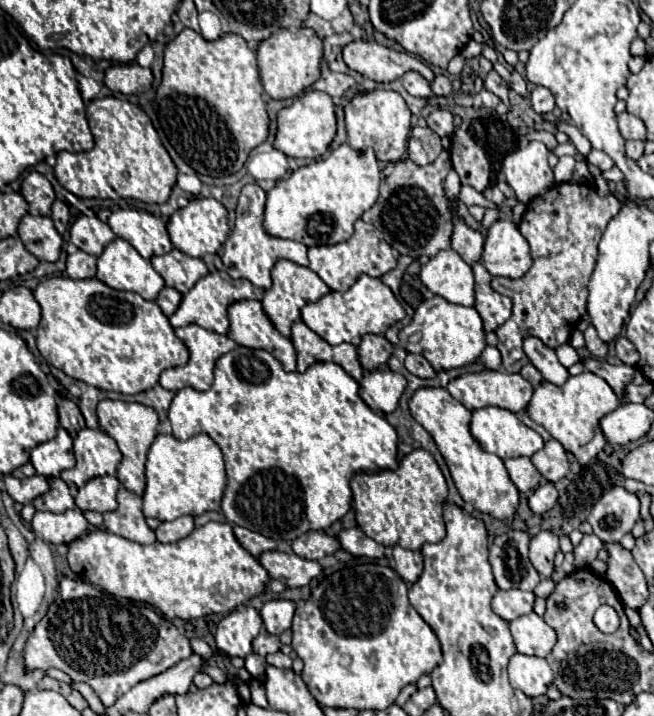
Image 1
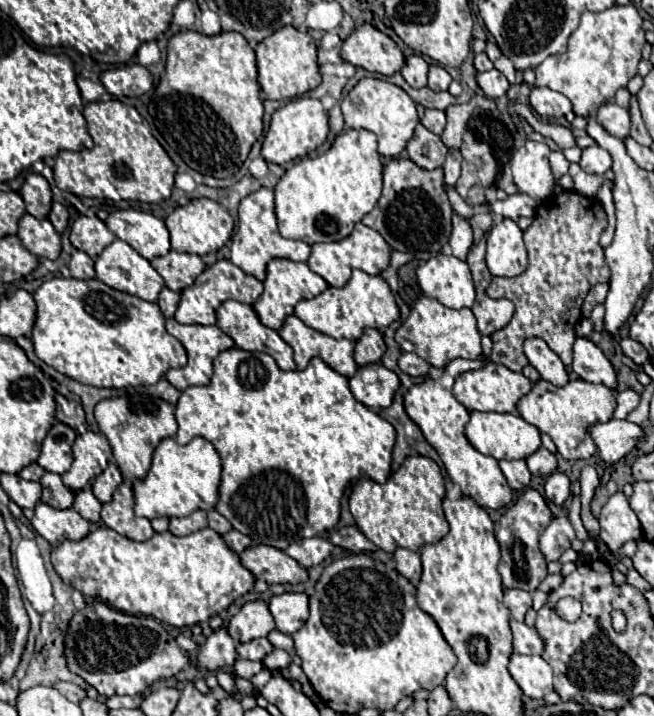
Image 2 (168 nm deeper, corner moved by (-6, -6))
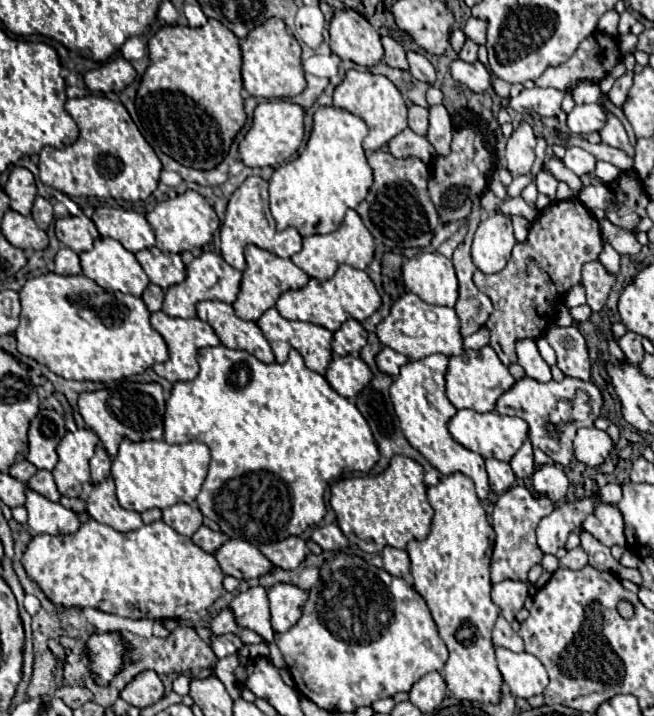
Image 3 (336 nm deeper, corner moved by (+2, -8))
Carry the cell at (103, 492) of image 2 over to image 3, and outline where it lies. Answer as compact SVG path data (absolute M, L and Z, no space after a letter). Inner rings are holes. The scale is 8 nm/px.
M97 444L95 448L95 456L89 460L89 466L91 466L91 482L93 484L99 484L101 480L105 480L111 472L111 456L107 454L107 450Z

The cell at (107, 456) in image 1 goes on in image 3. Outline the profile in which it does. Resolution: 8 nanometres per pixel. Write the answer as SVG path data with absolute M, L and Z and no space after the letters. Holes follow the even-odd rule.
M91 430L67 432L57 446L59 462L53 468L55 484L61 496L81 496L83 484L89 482L89 458L97 446L97 436Z

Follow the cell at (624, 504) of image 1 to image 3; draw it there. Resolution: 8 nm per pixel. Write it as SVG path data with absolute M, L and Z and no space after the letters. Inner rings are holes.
M599 504L581 524L585 532L595 536L605 546L625 546L625 534L623 534L623 516L615 506Z

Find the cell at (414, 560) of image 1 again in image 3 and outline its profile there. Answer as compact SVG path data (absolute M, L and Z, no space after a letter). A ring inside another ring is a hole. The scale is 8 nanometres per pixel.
M385 546L381 552L383 558L383 568L397 578L405 578L409 576L409 556L405 550L397 550L391 546Z

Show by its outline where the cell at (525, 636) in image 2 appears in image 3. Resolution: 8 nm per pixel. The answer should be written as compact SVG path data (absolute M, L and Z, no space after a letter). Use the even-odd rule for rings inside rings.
M499 616L493 626L493 644L503 646L511 652L523 652L523 640L519 638L519 634L511 628L511 624L503 616Z

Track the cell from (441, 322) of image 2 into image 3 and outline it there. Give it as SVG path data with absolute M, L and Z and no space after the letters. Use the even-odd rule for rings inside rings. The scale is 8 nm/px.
M405 292L391 306L389 316L377 324L375 332L383 346L393 348L395 352L407 356L409 360L421 360L435 352L445 356L463 354L463 338L459 334L459 318L455 310L447 306L431 306L411 292Z

